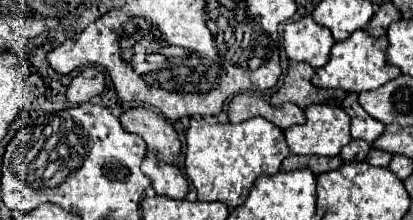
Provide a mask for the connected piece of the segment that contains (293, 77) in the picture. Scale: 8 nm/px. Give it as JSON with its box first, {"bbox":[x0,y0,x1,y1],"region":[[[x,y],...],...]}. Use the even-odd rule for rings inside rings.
{"bbox":[272,63,348,109],"region":[[[294,63],[288,69],[288,75],[284,77],[284,85],[272,95],[272,105],[282,105],[286,101],[296,103],[298,107],[306,109],[316,103],[326,105],[340,105],[344,97],[348,95],[342,89],[318,89],[310,83],[314,75],[314,69],[308,63]]]}

